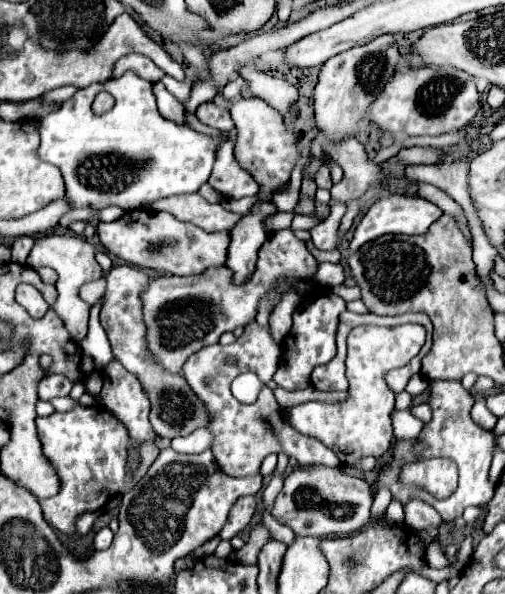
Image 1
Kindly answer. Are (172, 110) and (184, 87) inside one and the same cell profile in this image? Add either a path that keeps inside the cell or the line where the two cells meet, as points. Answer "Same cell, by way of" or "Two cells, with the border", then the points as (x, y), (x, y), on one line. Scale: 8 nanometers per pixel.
Two cells, with the border (160, 81), (162, 82), (162, 84), (164, 84), (166, 90), (170, 92), (172, 96), (175, 96), (181, 102), (181, 105), (184, 106)

